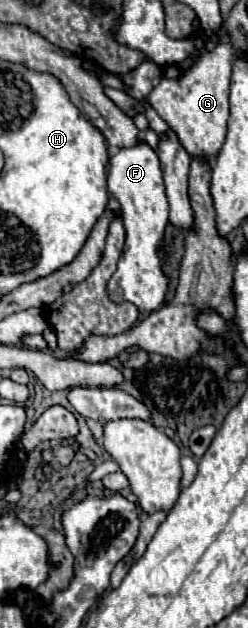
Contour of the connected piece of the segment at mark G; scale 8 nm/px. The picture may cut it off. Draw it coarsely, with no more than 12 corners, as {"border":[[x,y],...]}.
{"border":[[226,38],[146,102],[214,164],[230,116]]}

